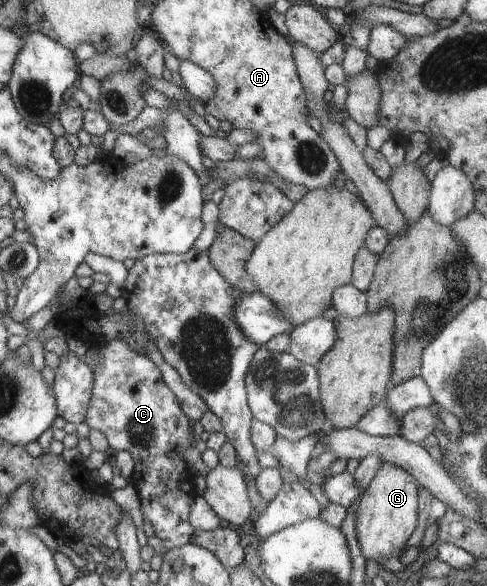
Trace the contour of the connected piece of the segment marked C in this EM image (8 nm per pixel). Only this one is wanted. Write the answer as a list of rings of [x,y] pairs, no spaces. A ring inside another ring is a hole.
[[[106,339],[105,343],[94,351],[98,359],[92,383],[91,403],[86,411],[86,424],[98,429],[106,436],[110,448],[128,451],[134,458],[134,471],[131,482],[140,498],[140,511],[144,519],[152,525],[154,534],[161,539],[167,550],[191,542],[194,529],[189,523],[190,507],[196,497],[195,475],[189,472],[184,459],[184,451],[194,445],[192,422],[186,417],[174,393],[162,379],[162,371],[145,353],[138,353],[126,345],[122,339]]]

